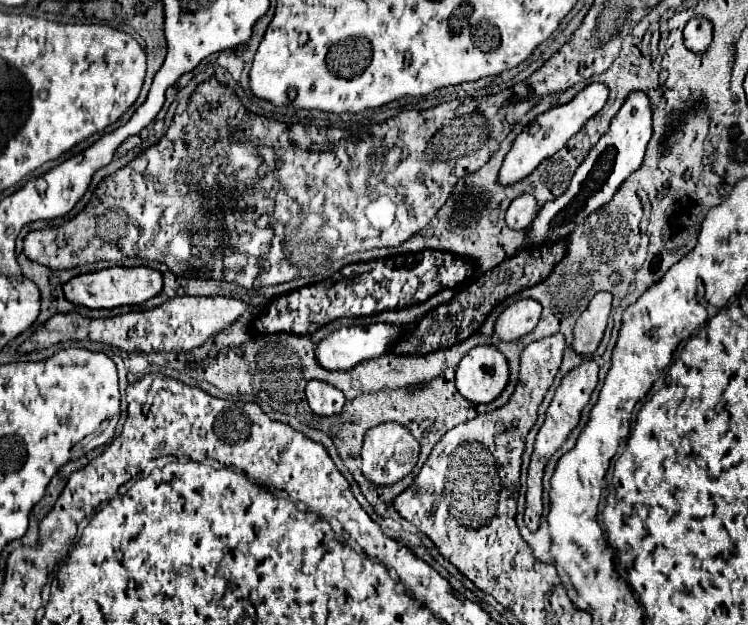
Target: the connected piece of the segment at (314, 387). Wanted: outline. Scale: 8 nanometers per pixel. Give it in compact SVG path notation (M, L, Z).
M309 380L305 388L305 396L307 396L311 410L323 418L339 414L345 404L343 392L321 380Z

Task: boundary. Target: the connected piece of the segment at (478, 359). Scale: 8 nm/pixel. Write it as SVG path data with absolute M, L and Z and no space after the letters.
M493 346L473 348L457 366L455 386L473 404L495 400L509 380L507 358Z

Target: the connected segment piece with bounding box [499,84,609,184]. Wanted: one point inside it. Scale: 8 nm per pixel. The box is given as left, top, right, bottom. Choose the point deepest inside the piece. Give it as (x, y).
(551, 131)

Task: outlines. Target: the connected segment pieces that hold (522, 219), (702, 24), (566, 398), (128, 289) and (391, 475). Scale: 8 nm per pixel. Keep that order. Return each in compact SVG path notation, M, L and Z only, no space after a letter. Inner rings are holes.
M521 194L507 210L507 226L513 230L525 230L525 226L533 222L533 214L537 214L537 200L531 194Z
M691 18L683 34L685 34L685 46L695 54L707 52L713 42L713 26L705 18Z
M585 360L581 366L573 368L569 374L565 374L565 378L561 380L553 402L547 408L545 414L545 422L537 434L535 440L535 448L531 454L531 462L529 462L529 472L527 472L527 494L529 498L533 498L533 502L543 502L541 494L543 494L543 486L541 486L541 478L543 478L543 468L547 464L547 460L557 452L557 448L567 440L567 436L571 434L571 430L579 424L579 416L583 406L589 402L591 392L597 386L597 372L599 372L599 364L595 360Z
M107 268L91 274L81 274L71 278L65 286L65 298L73 304L85 306L85 308L117 308L125 304L143 304L163 290L163 276L157 270L151 268Z
M385 422L365 432L363 450L361 450L361 472L373 484L389 486L413 470L417 456L419 456L419 444L409 434L409 430L397 422Z

